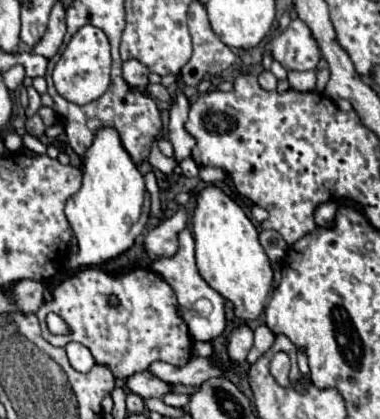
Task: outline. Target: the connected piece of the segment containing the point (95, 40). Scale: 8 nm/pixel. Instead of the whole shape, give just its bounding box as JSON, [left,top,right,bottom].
[52,25,110,105]

